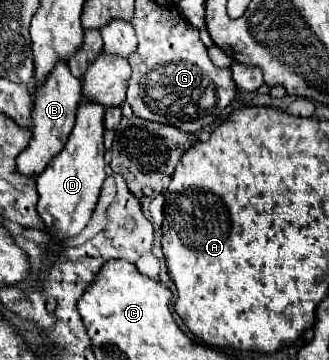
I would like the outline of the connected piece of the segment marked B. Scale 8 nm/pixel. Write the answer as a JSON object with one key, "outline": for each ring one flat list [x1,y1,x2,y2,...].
{"outline":[[61,62,61,66,55,66,53,74,49,74,49,78,45,78,45,82,35,88,33,96,35,96,33,112,31,112,33,138,31,138,27,150,17,156,17,168,29,176,37,176,39,172,43,172,43,168,49,164,49,160,61,152,61,148,65,146,65,142,73,130,75,112,83,98,81,82,77,78,73,78,73,74,67,68,67,62]]}

